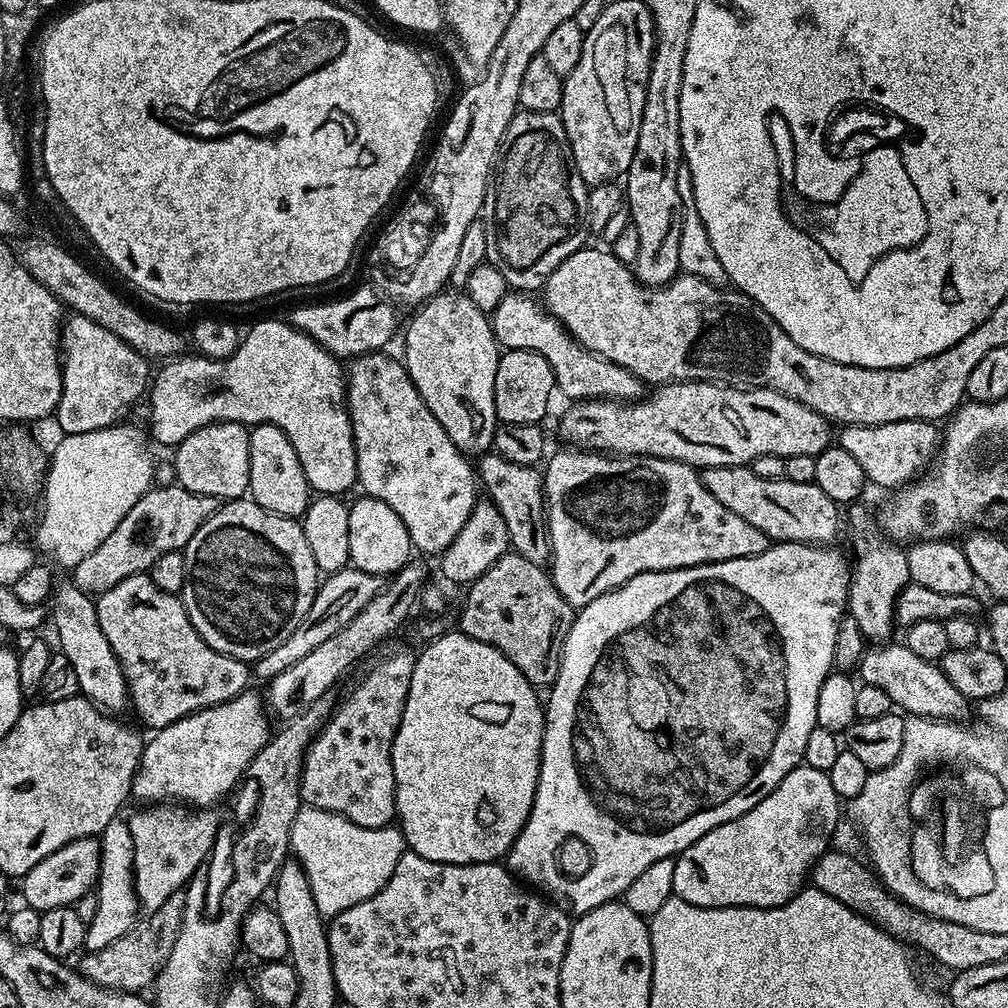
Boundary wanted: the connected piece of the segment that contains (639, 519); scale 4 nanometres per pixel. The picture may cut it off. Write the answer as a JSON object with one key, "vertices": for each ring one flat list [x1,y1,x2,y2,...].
{"vertices":[[568,450,572,452,560,452,552,461,547,461,548,469,543,469,544,499,546,501,546,519,548,521,548,537,552,543,552,558,550,561,550,575,558,594,570,602,573,609,585,608,594,598,598,598,607,592,613,592,620,588,630,578,634,578,643,572,665,572,671,568,693,568,699,564,717,564,723,560,734,558,750,558,754,554,762,554,770,546,770,541,762,530,750,526,750,522,738,518,734,510,726,510,710,490,700,481,700,473,691,464,683,464,677,460,666,458,654,458,653,456,617,456,591,450]]}

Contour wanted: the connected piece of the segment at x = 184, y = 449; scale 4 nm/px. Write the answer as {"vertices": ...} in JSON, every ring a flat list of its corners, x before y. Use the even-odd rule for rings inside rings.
{"vertices":[[219,420,216,424,207,424,175,445,176,476,175,483,180,487,190,490,194,494,206,494,216,497,217,501,227,502,243,497,248,492,250,482,250,442,248,441,249,429,243,424]]}

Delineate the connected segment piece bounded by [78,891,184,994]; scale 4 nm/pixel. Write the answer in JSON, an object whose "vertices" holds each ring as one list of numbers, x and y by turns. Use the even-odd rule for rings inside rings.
{"vertices":[[179,891,166,898,154,914,145,916,122,938,110,942,110,946,102,946,102,950,88,952,85,960,78,964,81,976,94,982,99,988,110,988,114,992,139,993,155,981,164,963,172,956,174,942,180,933,180,927,184,921,184,892]]}

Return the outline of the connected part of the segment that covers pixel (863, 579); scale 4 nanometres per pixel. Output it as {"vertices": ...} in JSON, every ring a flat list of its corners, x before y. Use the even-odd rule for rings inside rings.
{"vertices":[[864,502,847,505,846,524,852,527,852,548,856,551,856,560,854,556,850,564,847,615,854,618,865,641,891,641,892,628,897,627,896,599,910,583,907,551,899,543,885,537,878,527,878,516]]}

